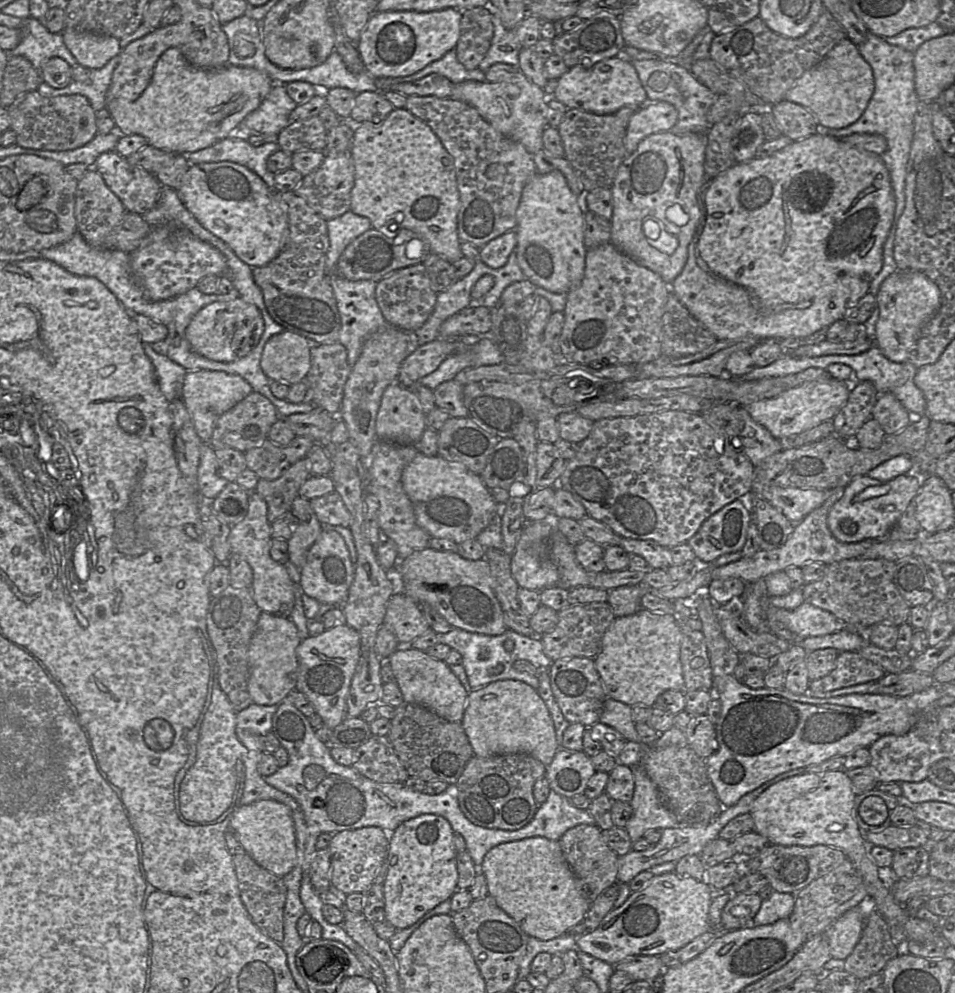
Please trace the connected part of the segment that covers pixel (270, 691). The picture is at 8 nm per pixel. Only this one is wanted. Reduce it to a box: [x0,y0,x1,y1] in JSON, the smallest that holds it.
[248,613,301,705]

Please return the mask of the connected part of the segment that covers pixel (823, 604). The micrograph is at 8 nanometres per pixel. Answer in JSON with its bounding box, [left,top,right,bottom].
[804,559,910,631]

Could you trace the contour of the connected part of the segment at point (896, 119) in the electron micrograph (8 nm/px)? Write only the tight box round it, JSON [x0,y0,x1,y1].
[817,32,920,221]

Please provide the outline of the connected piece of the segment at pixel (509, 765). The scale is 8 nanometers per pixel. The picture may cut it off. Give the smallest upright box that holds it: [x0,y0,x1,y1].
[456,754,546,831]

